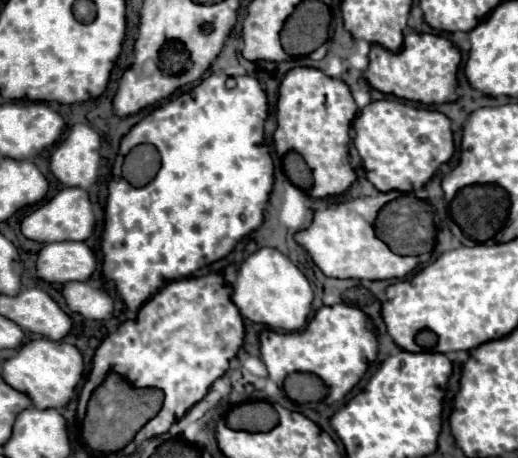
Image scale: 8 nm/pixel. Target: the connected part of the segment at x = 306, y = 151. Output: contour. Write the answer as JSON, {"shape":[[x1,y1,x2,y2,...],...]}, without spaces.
{"shape":[[293,68,285,74,279,86,277,100,277,130,273,134,277,154,291,150,299,152,313,170,315,184,309,190,313,198,343,194,355,182,355,170,349,156,349,130,357,116,357,104,349,86,343,80,329,78,317,68]]}

